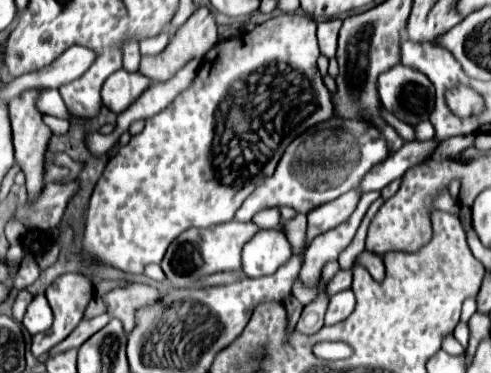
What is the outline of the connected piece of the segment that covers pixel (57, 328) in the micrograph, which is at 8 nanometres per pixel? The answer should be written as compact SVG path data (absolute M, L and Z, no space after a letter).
M67 272L45 290L45 296L53 310L53 324L49 330L33 336L31 350L35 356L51 350L73 332L93 298L93 284L85 274Z

